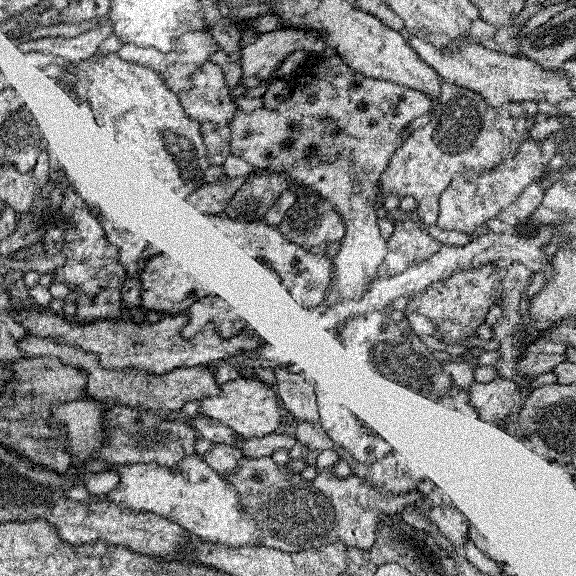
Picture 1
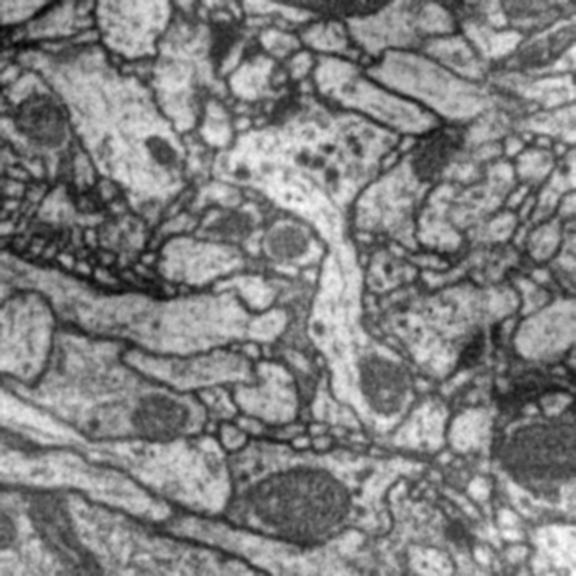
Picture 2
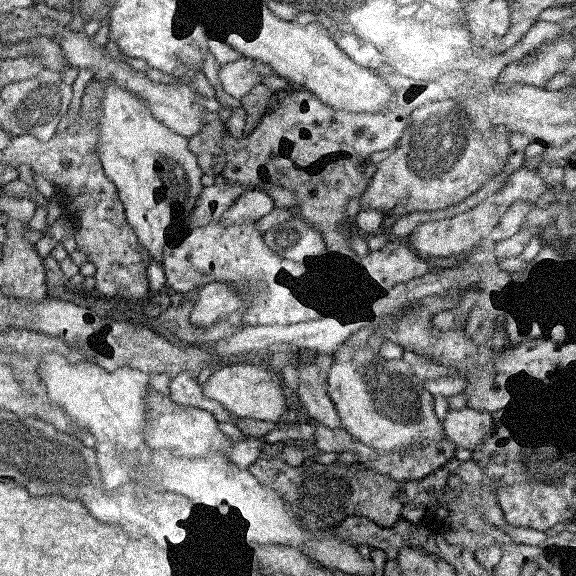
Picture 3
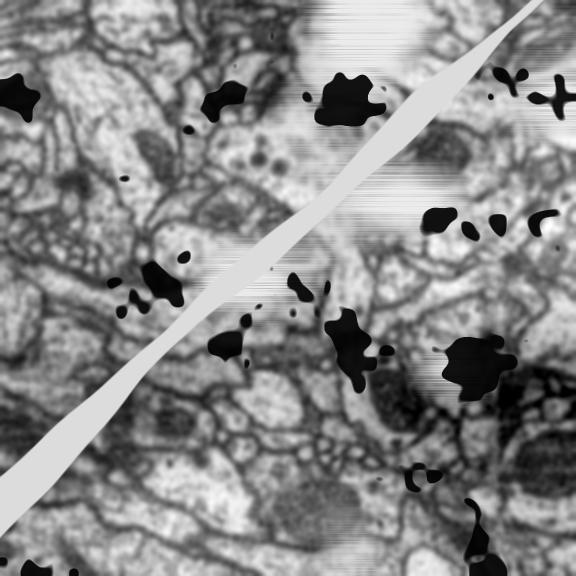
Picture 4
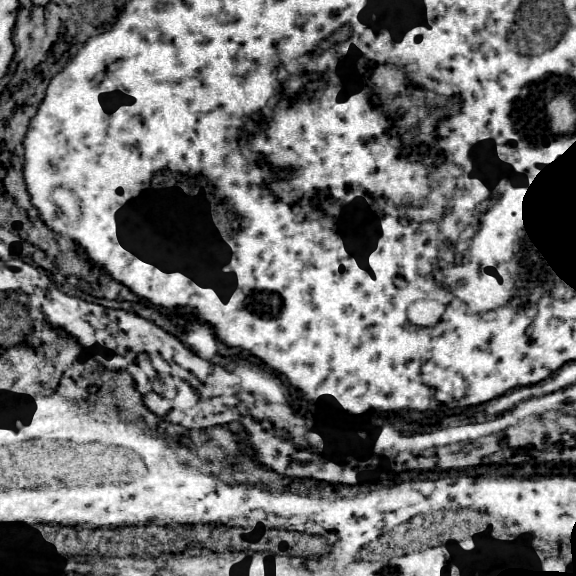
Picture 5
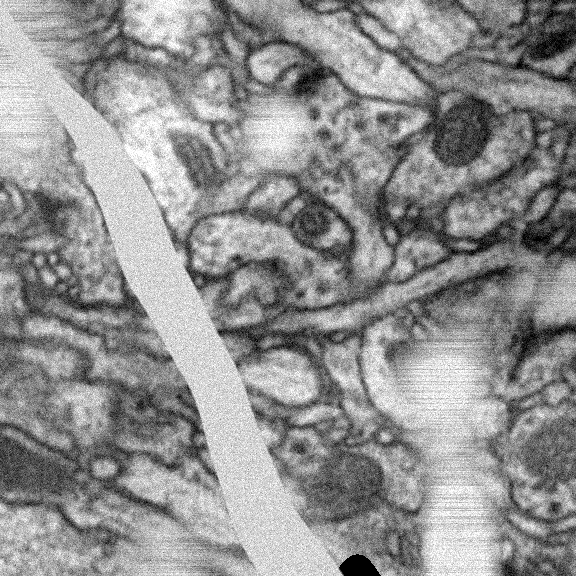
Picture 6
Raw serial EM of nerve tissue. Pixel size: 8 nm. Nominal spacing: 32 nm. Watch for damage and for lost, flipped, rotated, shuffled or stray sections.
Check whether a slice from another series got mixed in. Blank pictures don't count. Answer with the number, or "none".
5

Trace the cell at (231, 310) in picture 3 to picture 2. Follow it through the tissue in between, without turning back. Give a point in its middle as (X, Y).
(259, 295)

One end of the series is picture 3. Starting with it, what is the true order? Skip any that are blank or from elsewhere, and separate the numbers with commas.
3, 6, 1, 4, 2

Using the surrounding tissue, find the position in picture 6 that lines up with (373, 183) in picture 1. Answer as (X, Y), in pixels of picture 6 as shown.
(374, 196)

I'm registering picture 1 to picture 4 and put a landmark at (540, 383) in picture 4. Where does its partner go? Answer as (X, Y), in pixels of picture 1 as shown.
(556, 349)

